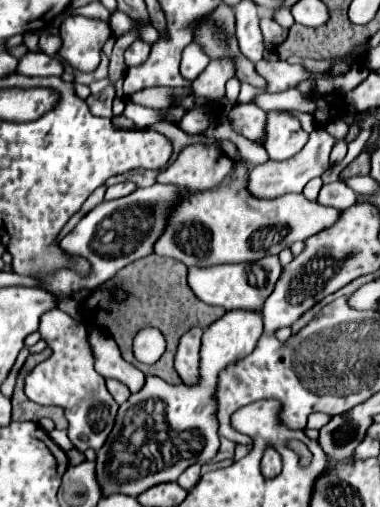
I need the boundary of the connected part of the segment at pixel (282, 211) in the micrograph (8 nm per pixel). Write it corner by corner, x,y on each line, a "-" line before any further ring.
241,157
233,159
235,169
227,181
213,189
185,193
169,213
169,225
153,245
155,255
173,257
185,265
221,265
221,263
253,263
265,255
277,255
295,241
305,241
313,233
333,225
337,221
337,209
319,205
317,201
305,199
303,193
285,193
275,199
257,199
247,191
247,165

